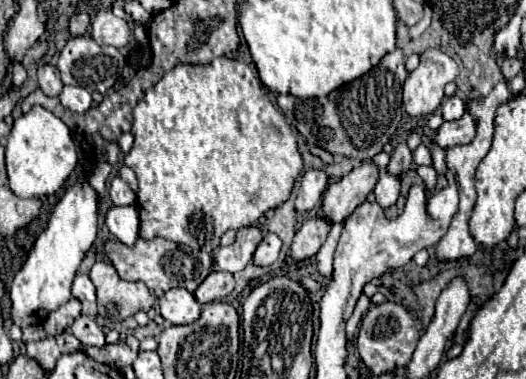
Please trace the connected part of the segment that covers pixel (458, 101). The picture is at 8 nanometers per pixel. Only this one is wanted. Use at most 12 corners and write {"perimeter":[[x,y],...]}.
{"perimeter":[[462,98],[442,102],[444,120],[458,120],[466,110]]}

